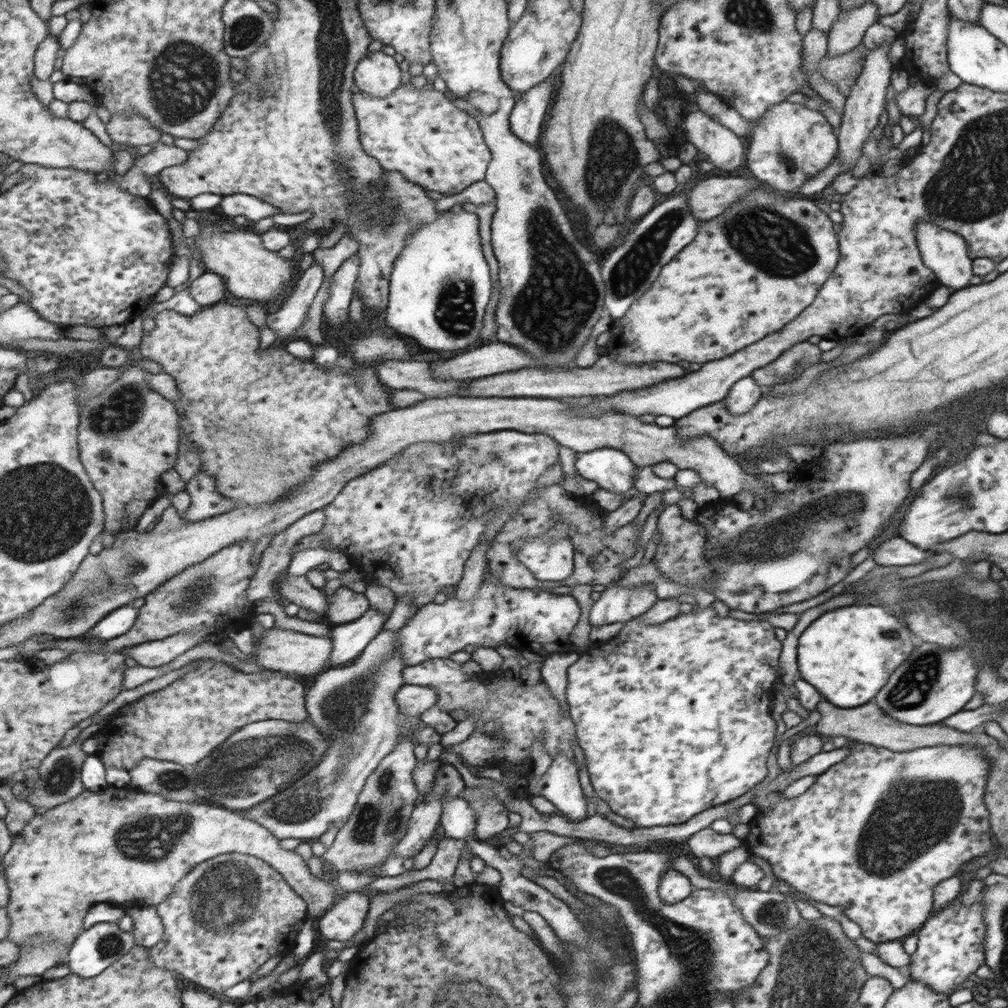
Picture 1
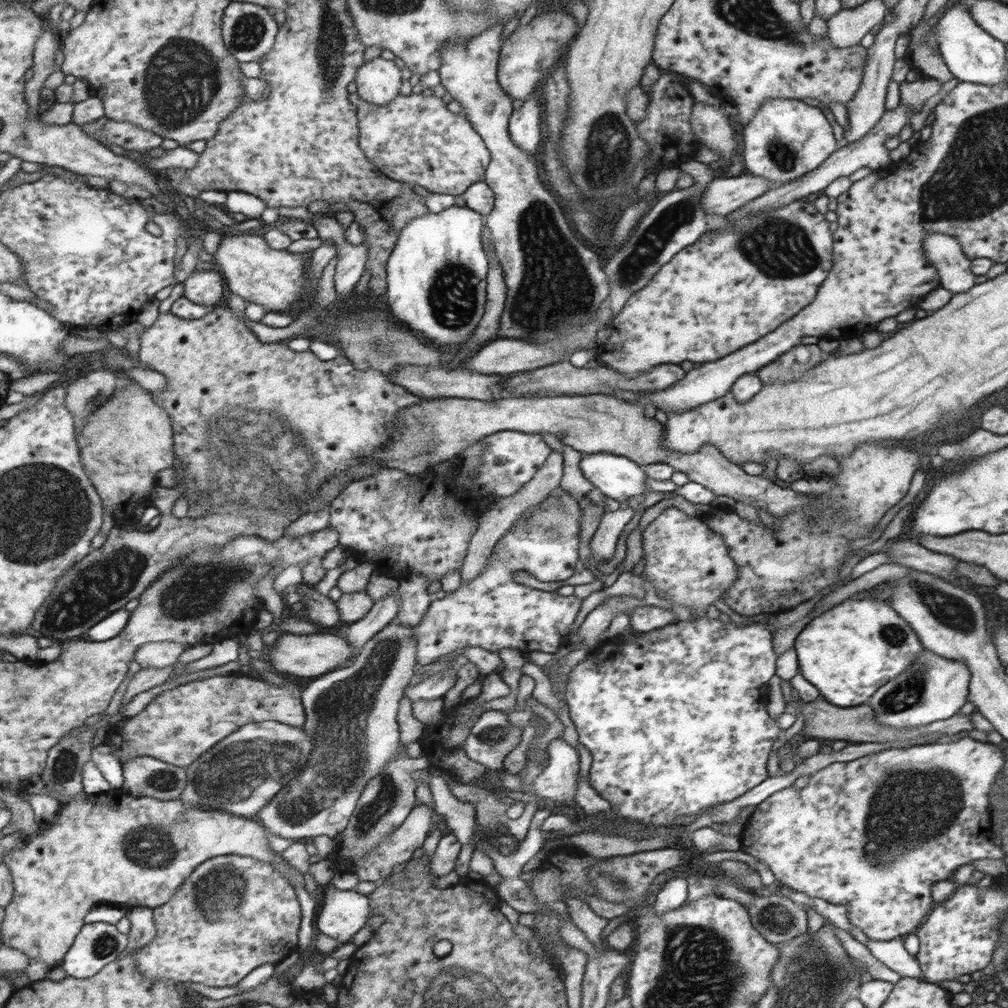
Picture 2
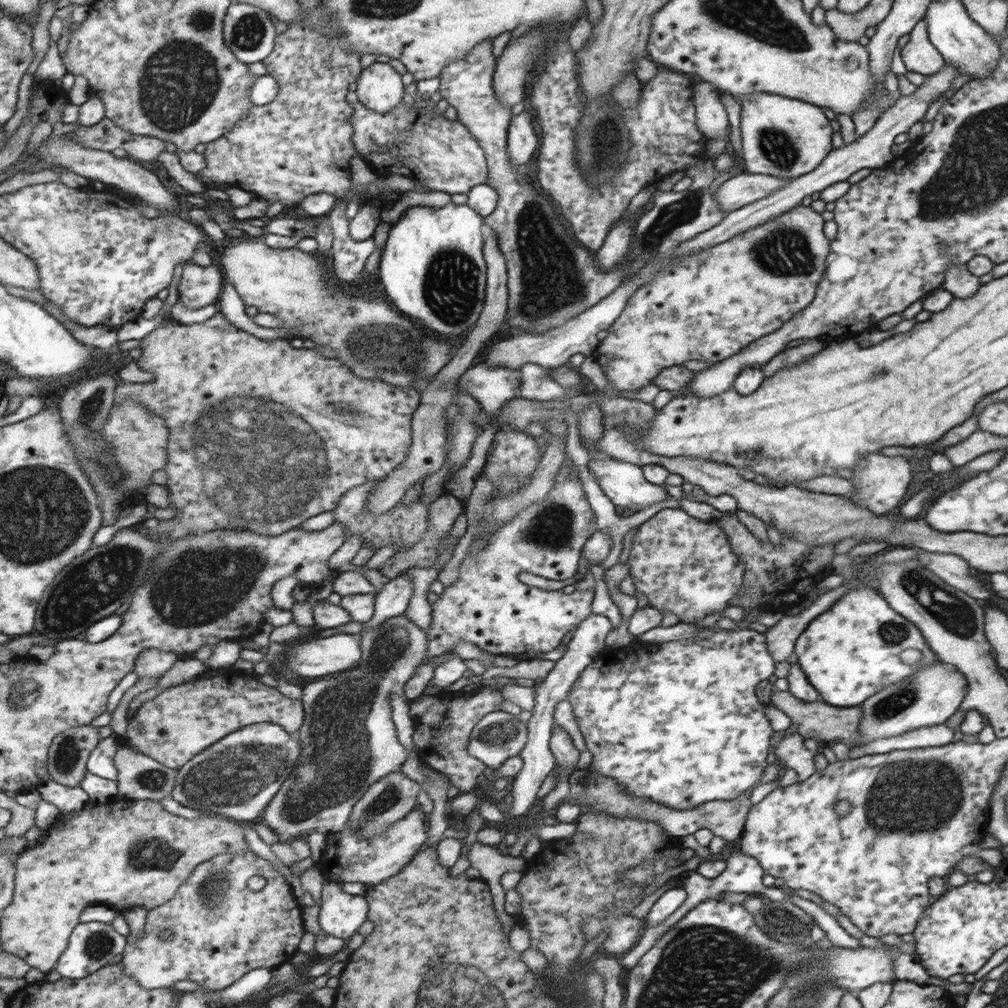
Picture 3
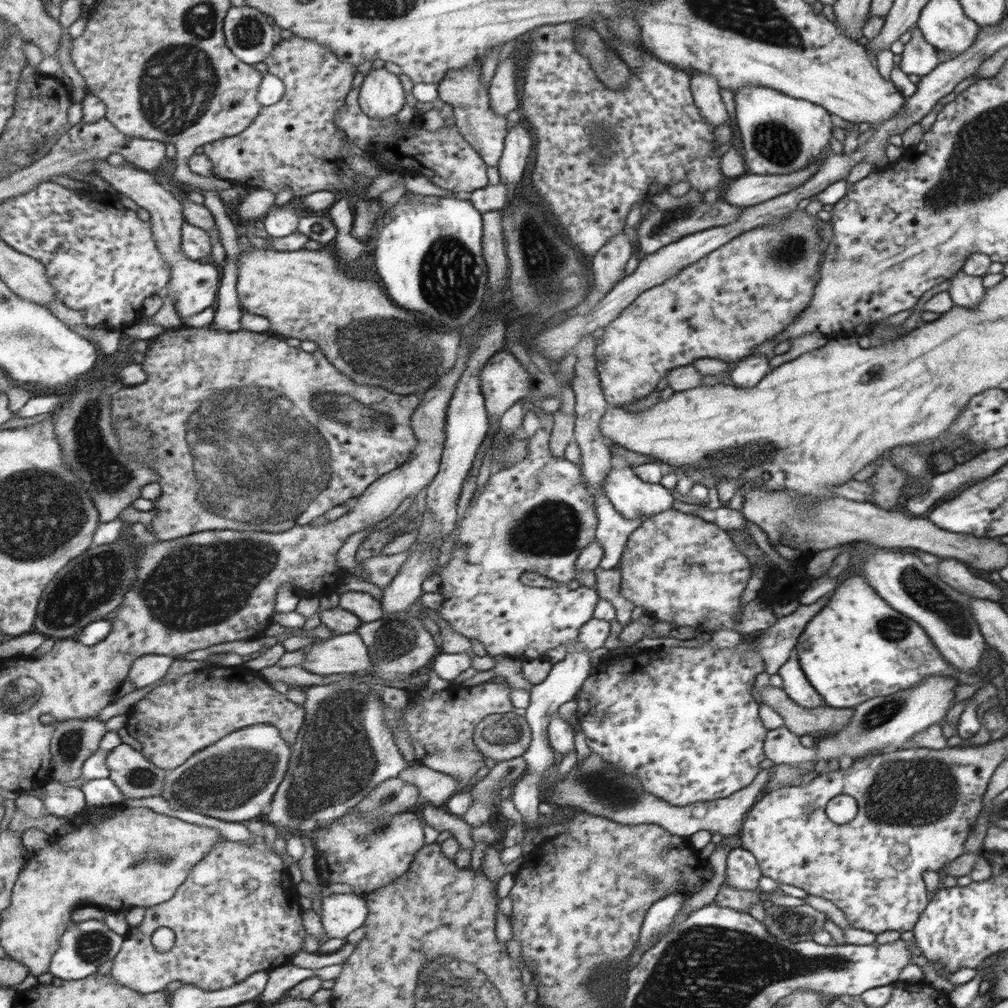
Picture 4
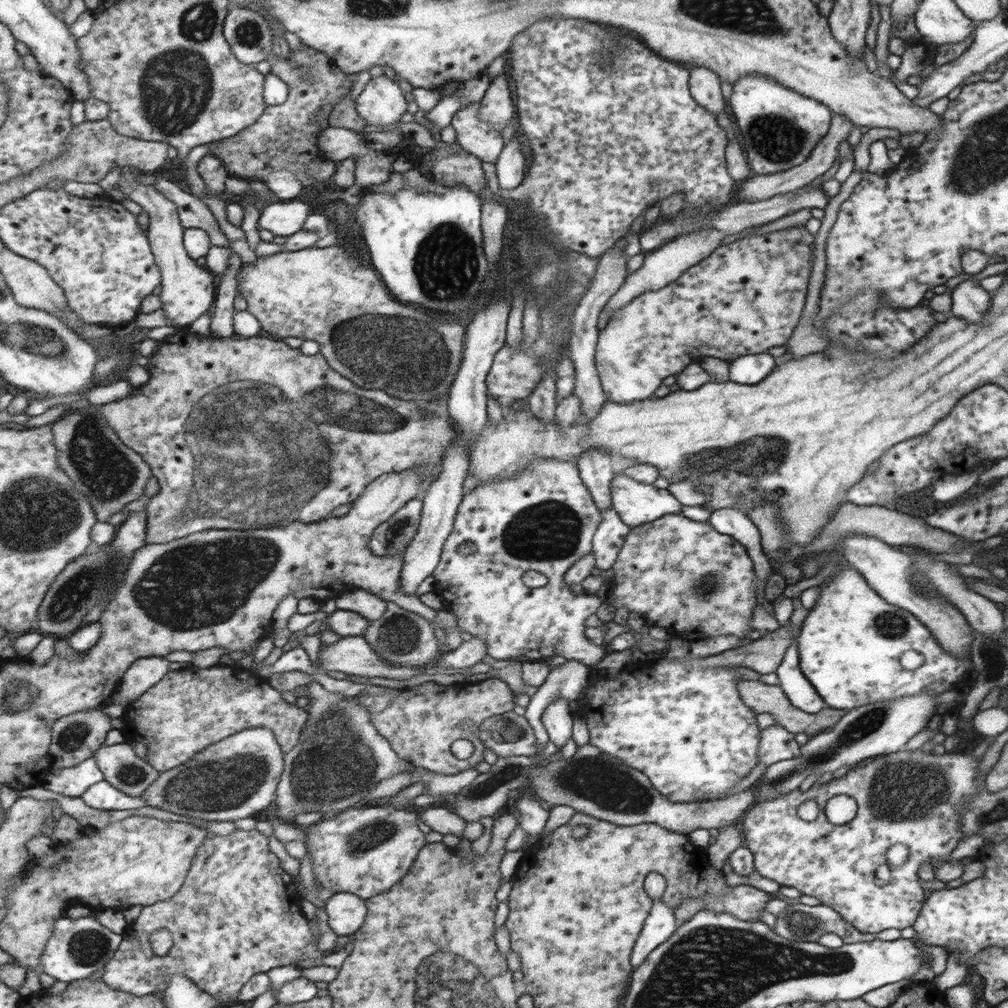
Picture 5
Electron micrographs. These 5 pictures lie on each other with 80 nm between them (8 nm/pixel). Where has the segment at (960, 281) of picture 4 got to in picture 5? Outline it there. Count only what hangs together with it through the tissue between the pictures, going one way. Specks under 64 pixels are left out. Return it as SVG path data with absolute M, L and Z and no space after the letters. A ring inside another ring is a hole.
M967 277L951 292L949 314L967 322L979 322L991 308L993 294L984 290L978 281Z

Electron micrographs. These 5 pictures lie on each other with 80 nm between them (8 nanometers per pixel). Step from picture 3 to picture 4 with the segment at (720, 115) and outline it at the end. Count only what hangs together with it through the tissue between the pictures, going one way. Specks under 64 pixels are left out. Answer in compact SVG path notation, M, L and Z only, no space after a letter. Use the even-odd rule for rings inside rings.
M693 72L692 91L695 94L696 106L713 129L728 120L728 112L722 104L718 84L718 79L711 74Z

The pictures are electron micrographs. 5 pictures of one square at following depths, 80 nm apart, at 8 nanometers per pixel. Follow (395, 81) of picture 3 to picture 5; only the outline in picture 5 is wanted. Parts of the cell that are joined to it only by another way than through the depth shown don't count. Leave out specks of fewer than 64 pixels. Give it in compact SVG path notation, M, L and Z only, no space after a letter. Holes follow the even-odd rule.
M384 74L371 78L355 100L359 116L372 126L394 124L406 112L406 98L400 86Z

